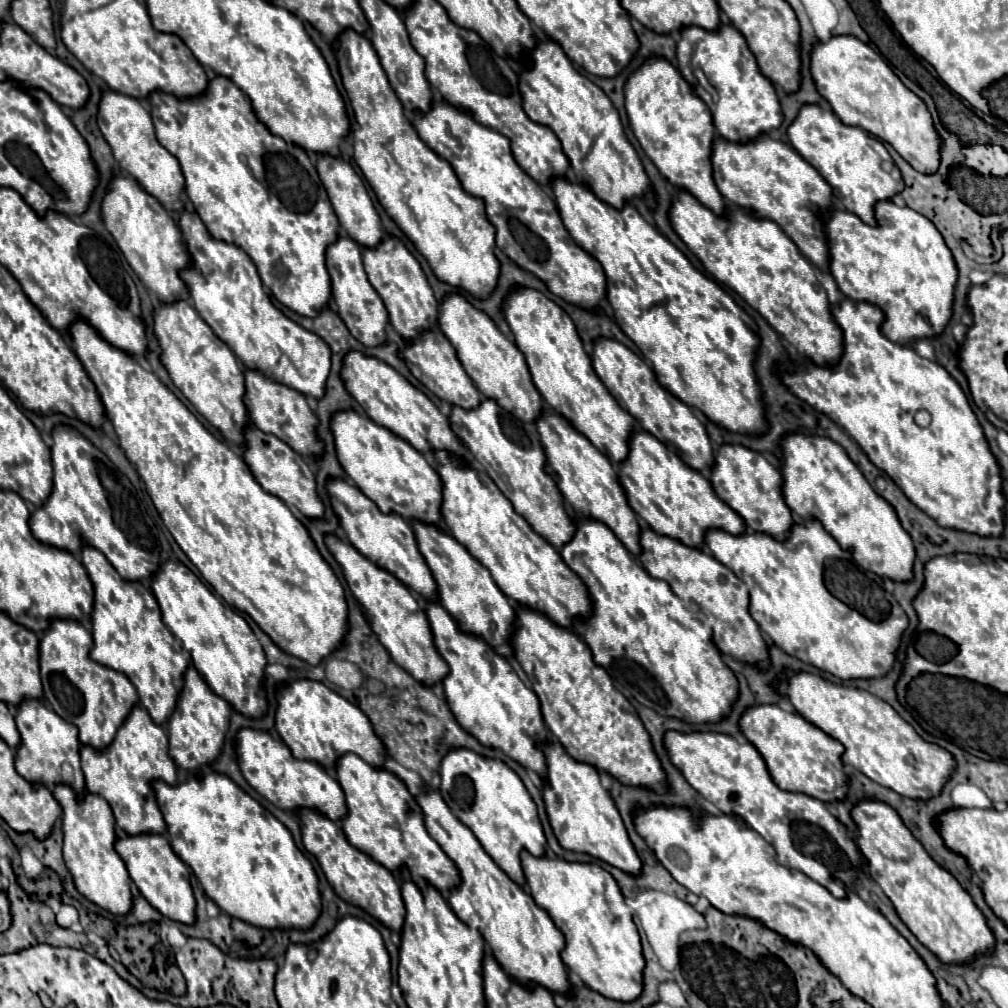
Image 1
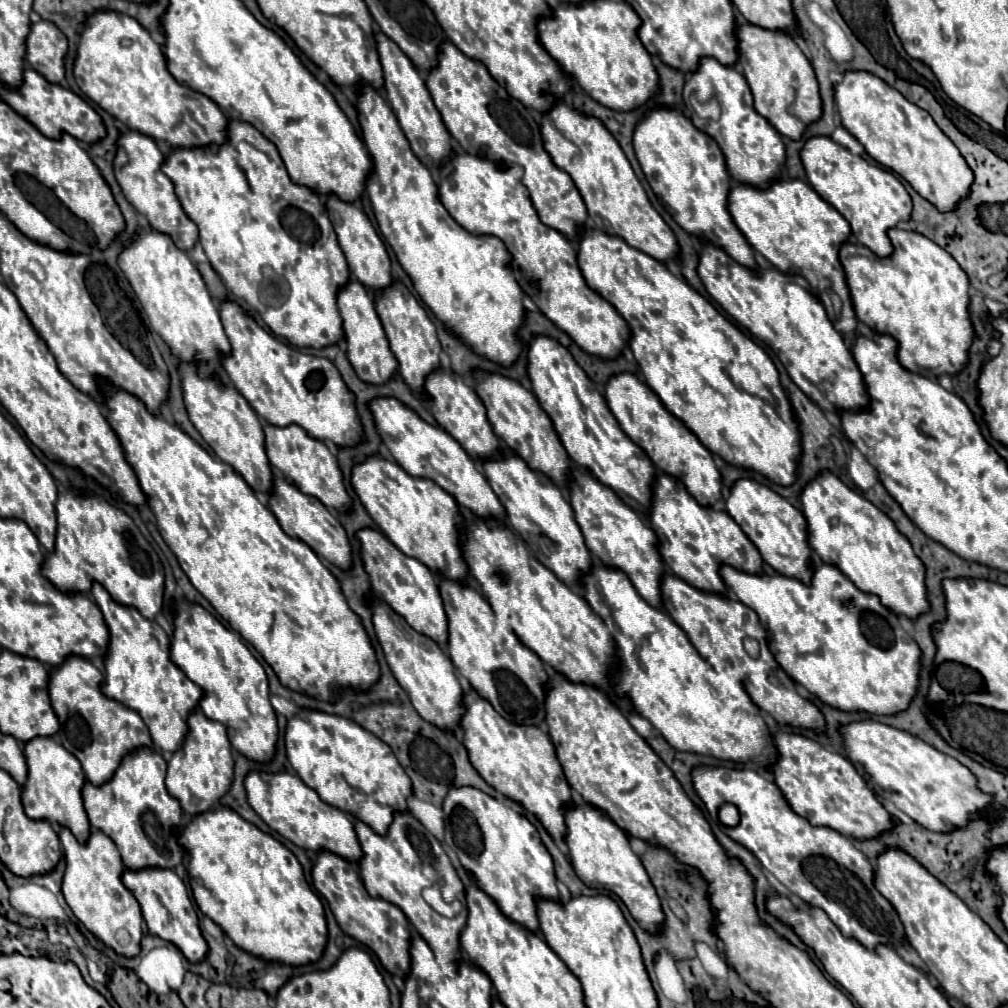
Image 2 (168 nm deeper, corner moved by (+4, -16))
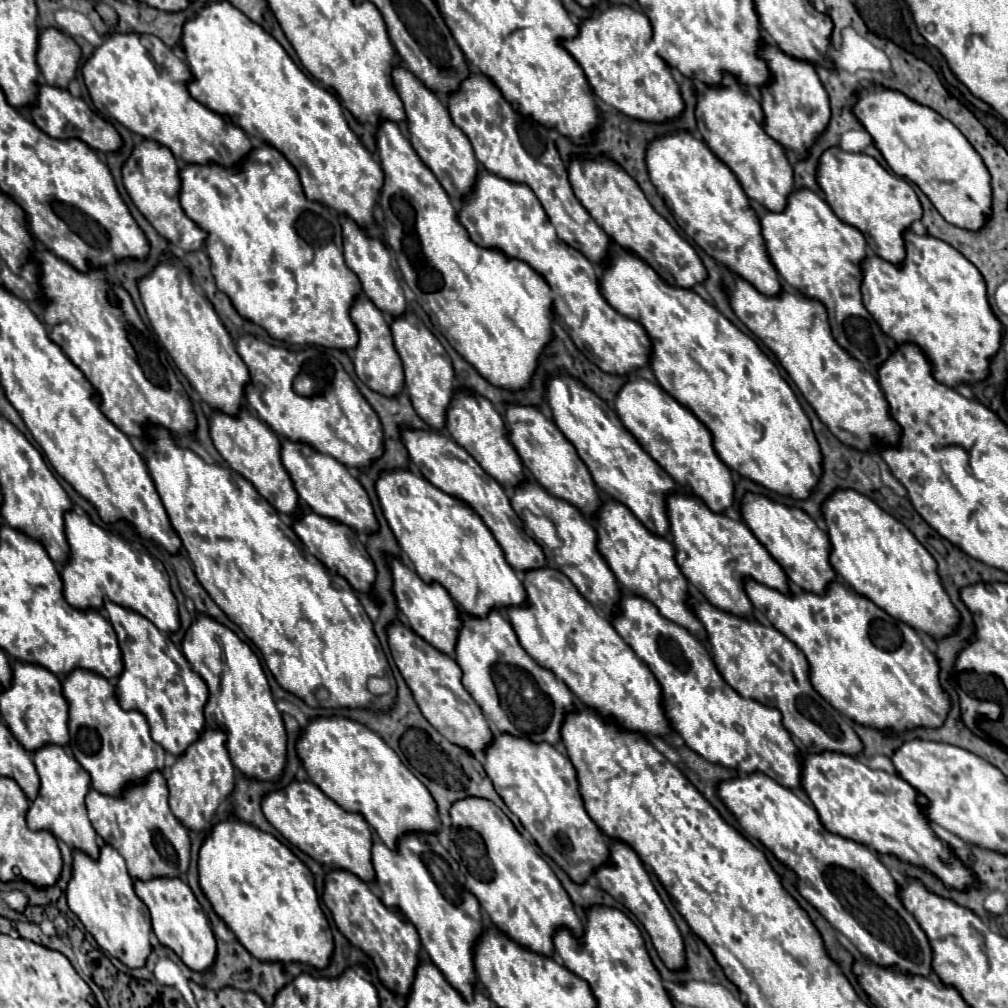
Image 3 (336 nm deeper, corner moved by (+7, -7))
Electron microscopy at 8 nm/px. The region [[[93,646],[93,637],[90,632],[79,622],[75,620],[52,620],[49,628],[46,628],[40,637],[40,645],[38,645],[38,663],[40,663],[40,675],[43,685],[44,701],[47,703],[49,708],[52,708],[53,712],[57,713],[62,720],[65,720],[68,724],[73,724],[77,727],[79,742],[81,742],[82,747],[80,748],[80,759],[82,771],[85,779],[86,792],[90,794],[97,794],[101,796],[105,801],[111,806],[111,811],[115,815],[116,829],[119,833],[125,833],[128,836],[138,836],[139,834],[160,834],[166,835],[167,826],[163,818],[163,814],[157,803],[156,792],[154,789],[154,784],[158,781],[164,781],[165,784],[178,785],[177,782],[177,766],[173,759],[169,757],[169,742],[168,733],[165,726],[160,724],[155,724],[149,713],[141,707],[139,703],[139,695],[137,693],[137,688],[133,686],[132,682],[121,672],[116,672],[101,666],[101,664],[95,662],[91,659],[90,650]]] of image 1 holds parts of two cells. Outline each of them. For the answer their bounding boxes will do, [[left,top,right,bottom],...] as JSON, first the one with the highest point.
[[38,620,140,751],[80,705,178,836]]

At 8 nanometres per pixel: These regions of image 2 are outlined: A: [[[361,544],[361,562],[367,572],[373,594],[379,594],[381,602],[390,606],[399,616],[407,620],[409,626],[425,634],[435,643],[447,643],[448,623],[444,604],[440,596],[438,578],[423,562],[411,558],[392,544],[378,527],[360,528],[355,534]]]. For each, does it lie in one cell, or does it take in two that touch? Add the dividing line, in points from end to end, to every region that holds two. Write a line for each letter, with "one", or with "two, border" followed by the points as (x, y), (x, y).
A: one

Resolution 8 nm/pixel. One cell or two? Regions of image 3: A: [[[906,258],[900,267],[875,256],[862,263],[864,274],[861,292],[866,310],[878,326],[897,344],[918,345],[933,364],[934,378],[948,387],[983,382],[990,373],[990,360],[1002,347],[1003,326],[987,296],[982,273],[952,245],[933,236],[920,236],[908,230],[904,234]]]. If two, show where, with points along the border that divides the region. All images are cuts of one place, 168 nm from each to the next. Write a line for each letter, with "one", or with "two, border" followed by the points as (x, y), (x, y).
A: one

